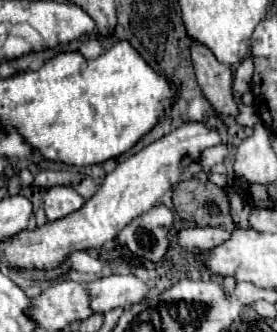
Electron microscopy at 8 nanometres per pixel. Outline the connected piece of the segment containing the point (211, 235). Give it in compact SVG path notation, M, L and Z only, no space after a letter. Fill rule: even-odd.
M187 228L179 232L177 242L183 248L199 248L199 250L213 250L221 246L225 240L231 238L231 232L225 228Z

